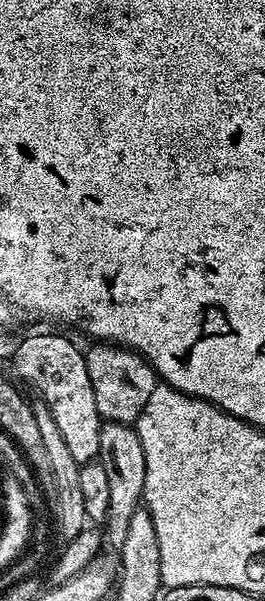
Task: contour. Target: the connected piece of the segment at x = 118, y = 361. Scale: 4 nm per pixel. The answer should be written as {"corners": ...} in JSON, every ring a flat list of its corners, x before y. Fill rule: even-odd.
{"corners":[[95,343,92,345,95,346,93,346,91,350,88,348,85,356,87,358,87,366,89,367,89,383,93,383,93,391,97,395,97,411,99,412,99,416,103,421,119,421,122,425,131,425,132,423,138,421,141,411,145,407,145,403,149,401,149,395,153,395,153,391,155,390,155,386,157,384,155,370,152,369,151,364,144,361,143,358,140,357,133,349,128,349,114,343]]}

